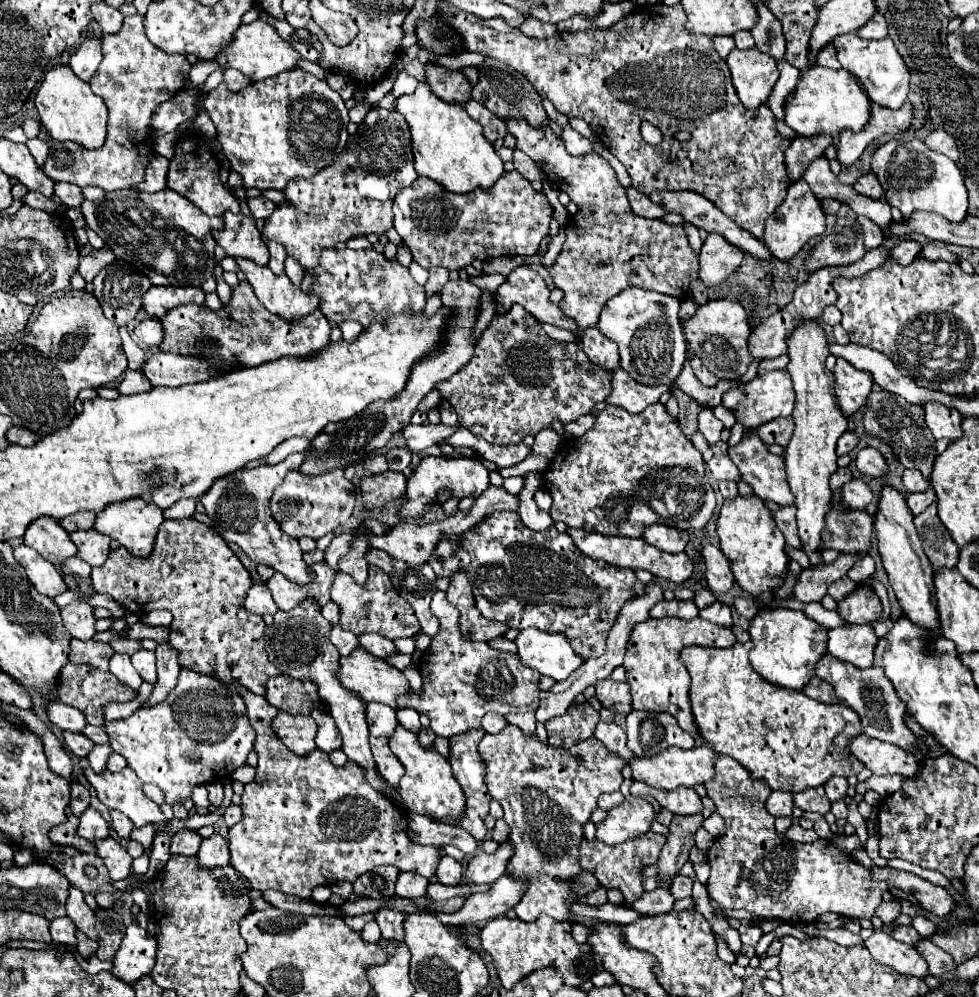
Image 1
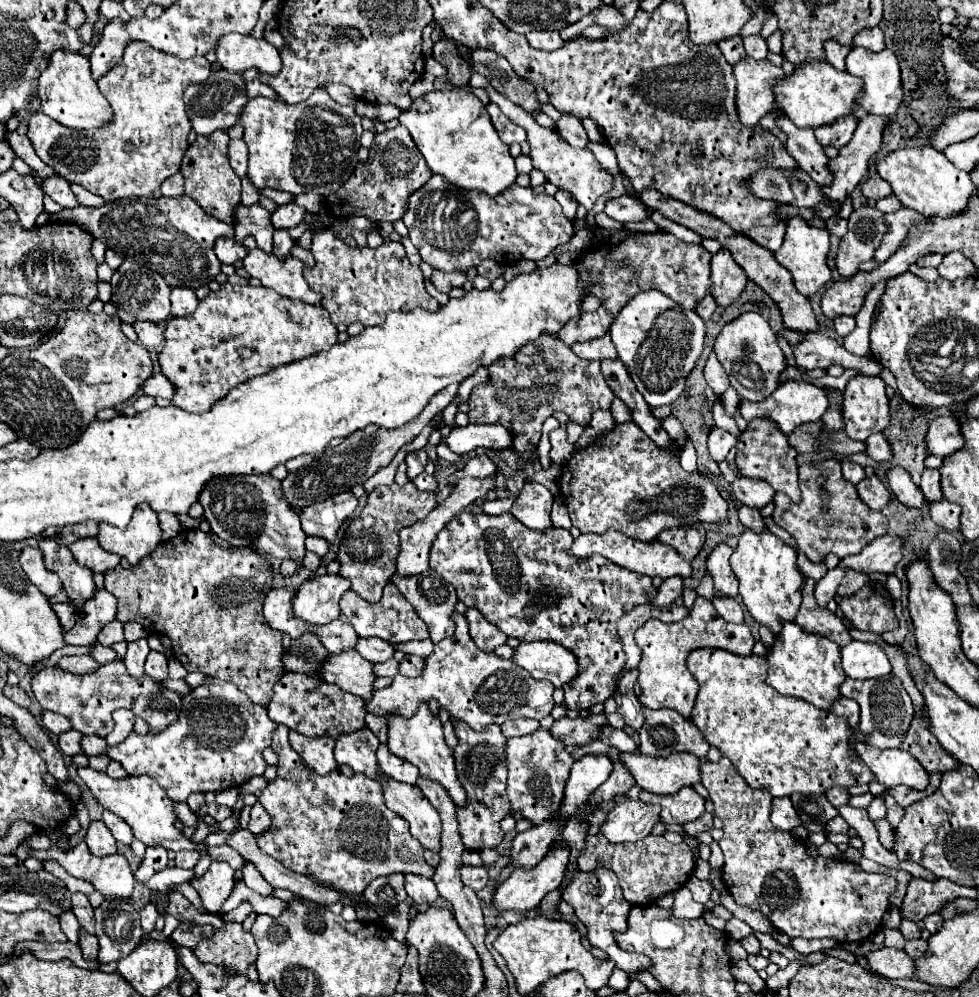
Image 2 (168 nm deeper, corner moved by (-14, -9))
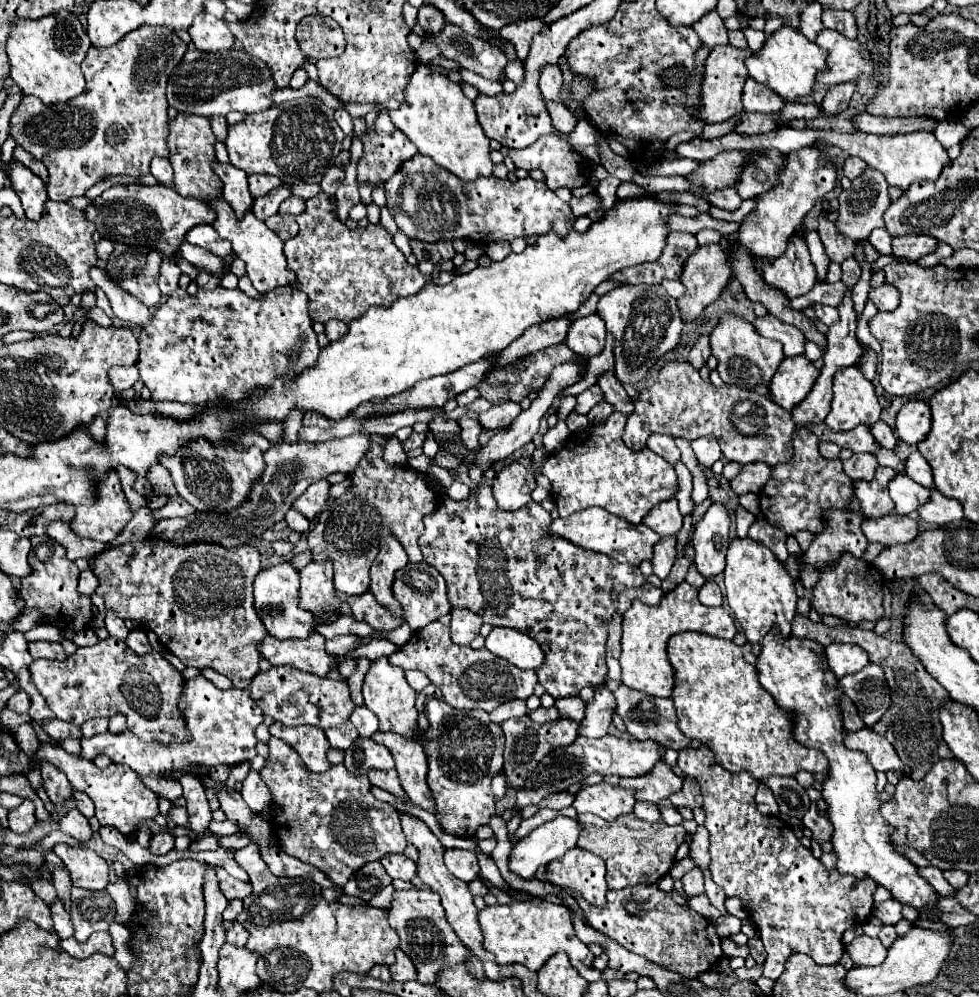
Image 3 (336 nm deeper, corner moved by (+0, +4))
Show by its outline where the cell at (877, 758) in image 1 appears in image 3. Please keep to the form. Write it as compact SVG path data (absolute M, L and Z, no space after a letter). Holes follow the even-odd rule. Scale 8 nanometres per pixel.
M860 729L860 731L846 733L844 743L848 749L856 749L856 751L866 753L870 765L876 771L890 771L890 769L904 771L904 763L900 761L894 747L884 737L874 733L872 729Z

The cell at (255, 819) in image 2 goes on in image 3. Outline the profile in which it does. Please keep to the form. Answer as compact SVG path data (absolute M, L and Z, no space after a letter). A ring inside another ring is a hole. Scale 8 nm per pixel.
M250 771L248 777L242 781L242 791L240 793L242 793L242 799L246 801L246 805L254 813L262 813L270 805L270 791L262 783L260 773L256 773L256 771Z

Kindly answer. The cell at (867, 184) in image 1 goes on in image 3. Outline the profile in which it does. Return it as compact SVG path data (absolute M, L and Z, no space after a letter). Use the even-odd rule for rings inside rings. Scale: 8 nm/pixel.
M848 157L846 163L844 163L844 175L854 181L858 175L862 175L862 171L866 169L866 163L862 163L862 159L854 159L854 157Z

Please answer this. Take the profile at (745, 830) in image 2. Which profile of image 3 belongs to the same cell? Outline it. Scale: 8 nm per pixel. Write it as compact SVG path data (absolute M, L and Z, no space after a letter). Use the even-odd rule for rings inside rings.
M686 747L680 751L678 767L684 771L686 777L694 779L704 797L704 811L706 811L706 823L704 827L710 833L710 873L716 885L724 889L728 897L738 897L744 905L744 909L750 913L752 921L758 927L760 939L766 947L766 963L764 963L764 977L778 979L784 971L786 959L796 953L810 955L818 965L832 965L838 963L844 947L842 947L842 933L848 927L862 925L872 913L872 893L876 891L876 883L872 879L856 879L850 875L842 875L838 869L826 869L818 857L812 855L810 849L806 849L788 823L784 823L778 817L766 817L756 809L754 795L758 781L750 773L730 773L722 769L714 761L714 753L708 747L692 749Z

